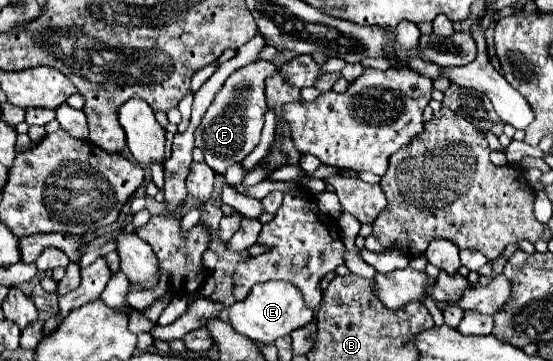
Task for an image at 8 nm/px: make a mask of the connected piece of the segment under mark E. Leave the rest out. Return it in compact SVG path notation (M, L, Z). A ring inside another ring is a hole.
M269 281L269 283L255 285L245 301L237 301L235 305L231 305L229 317L231 317L231 325L237 333L265 345L265 343L273 343L275 339L285 337L291 331L311 323L313 311L305 305L301 291L293 283Z

